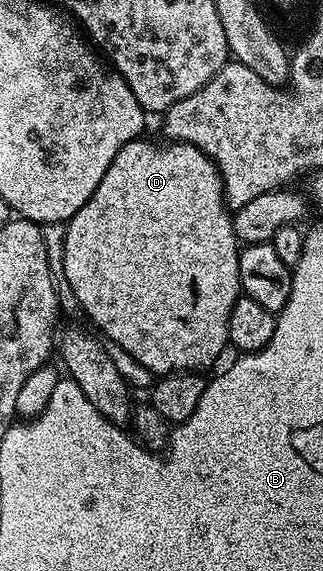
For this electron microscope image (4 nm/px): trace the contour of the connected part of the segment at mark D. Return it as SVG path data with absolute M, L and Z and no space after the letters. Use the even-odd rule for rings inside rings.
M138 137L123 145L119 153L115 153L115 161L111 161L107 173L103 173L99 189L95 189L87 205L83 205L83 209L79 209L79 213L75 213L67 221L63 249L64 286L69 287L70 293L77 298L86 317L98 327L96 330L109 343L119 345L124 351L131 353L131 357L135 357L141 367L152 371L157 377L182 371L201 373L206 370L204 367L211 366L227 348L231 309L242 294L239 281L239 240L233 228L233 215L225 202L225 186L216 163L211 157L207 157L207 153L190 143L161 143L148 143L145 137Z

